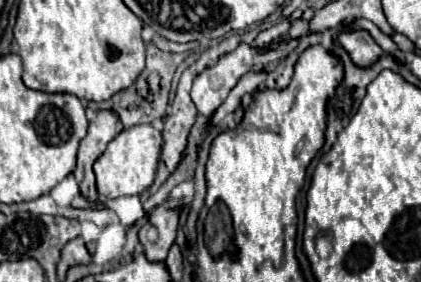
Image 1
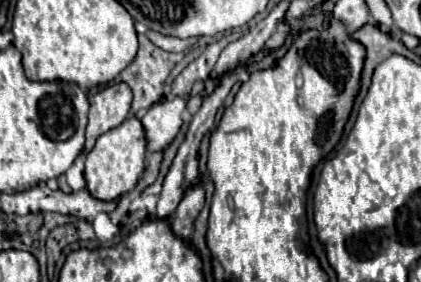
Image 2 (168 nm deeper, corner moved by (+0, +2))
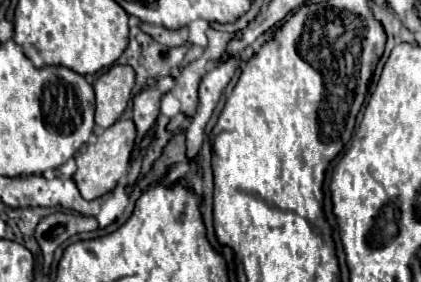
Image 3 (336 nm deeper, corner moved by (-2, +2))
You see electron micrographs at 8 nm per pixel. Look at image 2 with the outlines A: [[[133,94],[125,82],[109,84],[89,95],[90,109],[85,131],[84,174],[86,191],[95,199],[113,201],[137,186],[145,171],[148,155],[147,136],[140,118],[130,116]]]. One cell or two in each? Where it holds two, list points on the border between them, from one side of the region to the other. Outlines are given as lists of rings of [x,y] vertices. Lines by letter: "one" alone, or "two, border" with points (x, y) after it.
A: two, border (130, 116), (113, 128), (103, 132), (96, 139), (91, 150), (84, 156)

